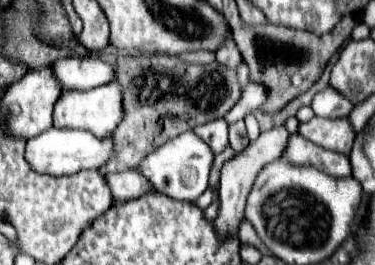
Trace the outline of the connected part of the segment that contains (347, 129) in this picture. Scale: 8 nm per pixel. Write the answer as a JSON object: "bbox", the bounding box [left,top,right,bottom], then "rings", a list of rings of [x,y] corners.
{"bbox":[299,118,353,154],"rings":[[[313,118],[305,124],[299,124],[299,134],[321,148],[341,154],[349,154],[349,148],[353,146],[353,128],[347,118]]]}

